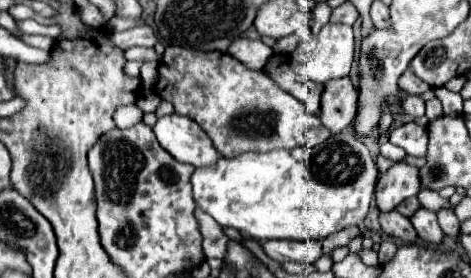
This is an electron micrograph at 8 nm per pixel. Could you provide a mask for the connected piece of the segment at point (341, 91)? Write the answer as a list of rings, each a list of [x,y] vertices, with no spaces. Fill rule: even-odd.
[[[339,78],[339,80],[329,80],[325,84],[323,96],[321,96],[321,110],[319,110],[319,120],[321,124],[331,132],[337,134],[345,130],[347,126],[353,124],[353,116],[357,114],[357,88],[349,78]]]

